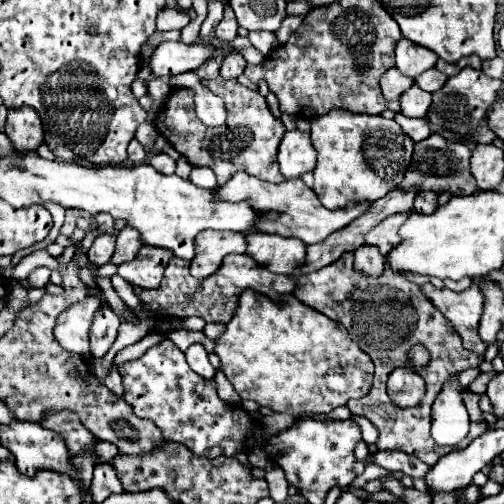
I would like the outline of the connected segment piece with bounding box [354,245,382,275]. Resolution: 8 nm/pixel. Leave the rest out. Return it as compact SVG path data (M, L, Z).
M362 245L354 251L354 269L368 275L368 259L382 259L382 255L376 251L376 247Z

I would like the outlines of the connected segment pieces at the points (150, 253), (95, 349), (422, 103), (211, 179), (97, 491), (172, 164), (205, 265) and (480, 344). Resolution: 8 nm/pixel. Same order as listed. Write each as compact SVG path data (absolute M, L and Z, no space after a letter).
M142 247L142 253L132 263L122 263L118 267L118 275L124 277L128 283L134 283L142 289L156 289L172 257L174 257L172 251L160 251L156 247Z
M102 307L94 313L94 321L90 327L90 353L92 357L104 357L112 347L118 333L120 317L110 309Z
M416 83L404 91L404 95L400 97L402 103L402 115L406 117L426 117L426 111L432 103L432 95L428 91L422 91Z
M194 167L190 177L188 177L194 185L202 185L204 189L214 189L218 183L216 183L216 175L212 173L212 169L208 167Z
M96 465L94 467L94 477L90 485L90 495L94 503L102 503L114 493L122 493L124 489L120 487L120 479L116 479L116 471L112 471L110 465Z
M166 153L152 155L152 157L150 157L150 165L152 165L158 173L164 173L164 175L172 175L174 169L176 169L176 161L174 161L172 157L168 157Z
M202 231L196 237L196 255L190 261L190 273L196 279L206 279L220 267L224 255L246 253L246 239L234 231Z
M432 283L420 287L422 293L430 299L430 303L446 317L446 321L456 329L462 337L466 349L484 355L486 343L478 335L478 323L482 317L482 291L476 283L472 283L466 291L454 293L450 289L436 289Z

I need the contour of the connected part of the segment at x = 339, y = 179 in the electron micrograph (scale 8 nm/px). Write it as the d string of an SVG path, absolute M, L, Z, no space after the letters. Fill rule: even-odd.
M332 109L326 115L312 119L312 143L318 151L314 191L328 209L340 209L346 203L372 203L388 191L398 189L414 151L414 141L394 119L358 115L344 109ZM364 139L368 139L368 151L364 151Z

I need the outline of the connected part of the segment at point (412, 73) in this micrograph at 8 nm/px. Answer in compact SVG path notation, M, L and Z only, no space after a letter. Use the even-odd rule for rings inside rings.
M400 39L396 45L396 67L410 79L434 67L436 61L438 61L438 55L434 51L420 47L408 39Z

